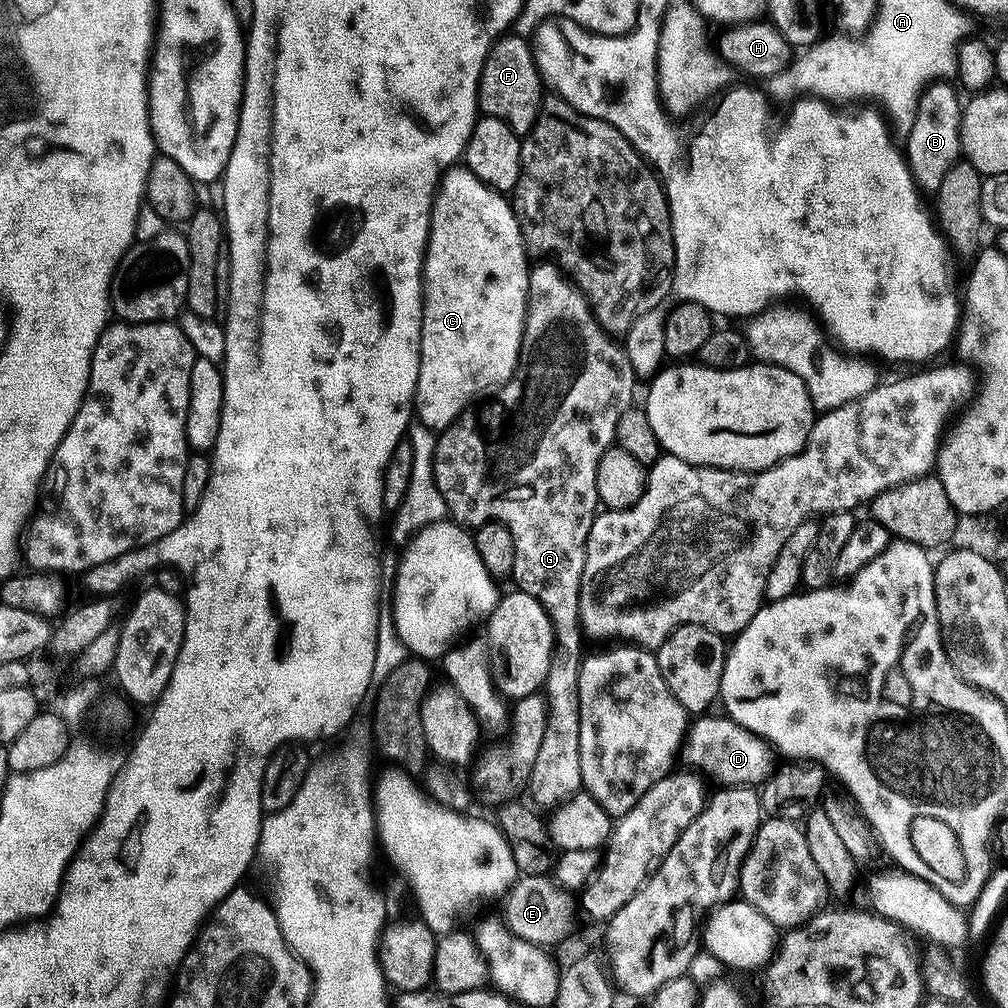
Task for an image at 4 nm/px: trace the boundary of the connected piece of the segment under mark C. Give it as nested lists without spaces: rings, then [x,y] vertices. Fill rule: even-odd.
[[[467,166],[449,168],[440,177],[436,195],[432,197],[428,245],[424,248],[424,309],[414,397],[414,416],[419,423],[433,430],[446,429],[465,415],[464,407],[479,392],[502,386],[512,377],[520,357],[524,316],[528,312],[529,271],[530,260],[509,197],[483,184]]]

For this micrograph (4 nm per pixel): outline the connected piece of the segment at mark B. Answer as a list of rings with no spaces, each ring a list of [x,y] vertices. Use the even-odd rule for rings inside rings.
[[[934,82],[925,88],[920,96],[920,107],[912,129],[906,134],[908,152],[906,159],[912,172],[912,180],[917,189],[924,194],[934,194],[938,186],[942,186],[942,178],[946,178],[946,170],[961,159],[960,151],[960,113],[962,100],[956,97],[957,89],[951,88],[951,83]],[[956,91],[956,92],[955,92]]]

